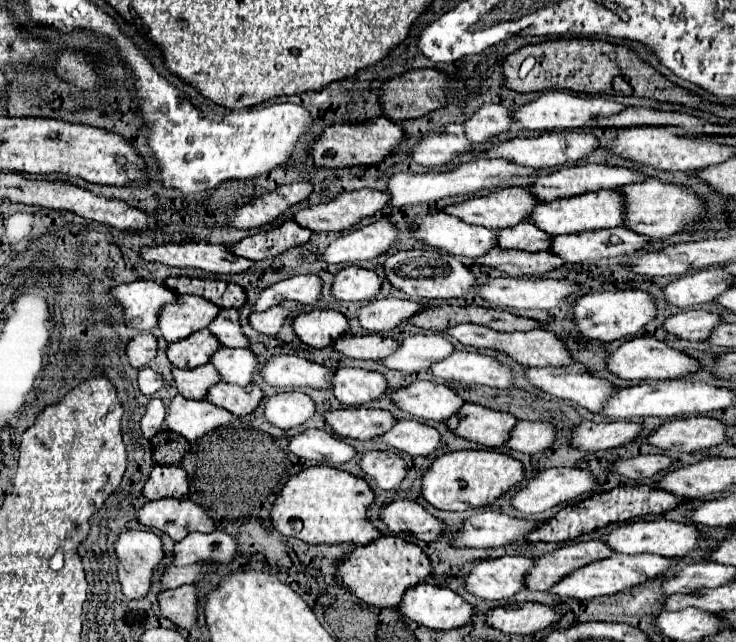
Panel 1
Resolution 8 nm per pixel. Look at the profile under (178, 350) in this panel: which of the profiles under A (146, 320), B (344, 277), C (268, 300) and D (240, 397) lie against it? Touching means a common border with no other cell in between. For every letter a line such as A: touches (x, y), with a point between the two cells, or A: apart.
A: apart
B: apart
C: apart
D: apart

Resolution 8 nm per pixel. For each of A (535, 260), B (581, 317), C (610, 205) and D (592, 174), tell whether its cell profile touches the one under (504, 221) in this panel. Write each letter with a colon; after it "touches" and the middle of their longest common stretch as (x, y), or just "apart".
A: apart
B: apart
C: touches (533, 208)
D: touches (533, 193)

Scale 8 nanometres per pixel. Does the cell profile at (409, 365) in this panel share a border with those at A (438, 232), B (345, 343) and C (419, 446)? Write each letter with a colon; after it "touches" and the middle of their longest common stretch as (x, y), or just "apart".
A: apart
B: touches (392, 354)
C: apart

